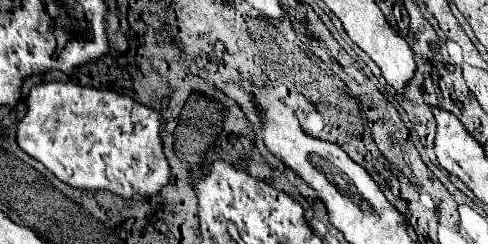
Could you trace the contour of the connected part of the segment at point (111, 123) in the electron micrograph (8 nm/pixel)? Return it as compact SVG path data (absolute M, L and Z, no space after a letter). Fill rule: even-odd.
M49 81L31 89L27 97L27 113L17 123L17 145L73 189L111 191L123 199L131 199L133 195L149 197L169 183L169 163L163 155L159 127L159 113L135 103L127 95L89 89L75 83Z

